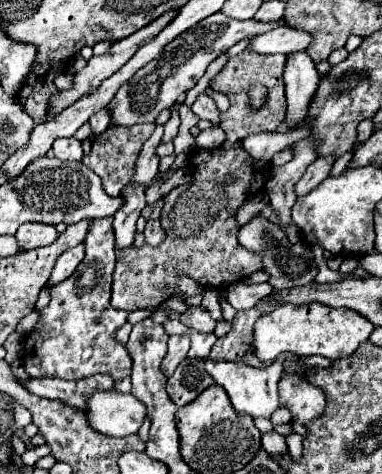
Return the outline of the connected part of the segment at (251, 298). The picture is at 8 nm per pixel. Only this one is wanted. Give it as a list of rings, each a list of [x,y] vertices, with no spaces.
[[[243,281],[231,285],[227,289],[227,301],[239,311],[239,309],[251,309],[255,307],[255,301],[259,301],[261,297],[269,295],[273,291],[273,287],[269,283],[261,283],[261,285],[247,285]]]

